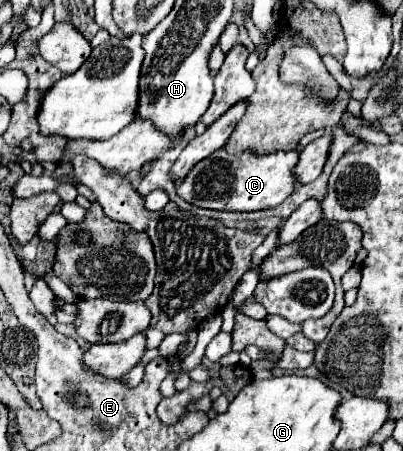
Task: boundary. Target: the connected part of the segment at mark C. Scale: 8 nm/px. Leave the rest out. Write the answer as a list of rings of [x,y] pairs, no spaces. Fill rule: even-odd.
[[[221,148],[191,168],[187,178],[177,186],[177,194],[189,204],[209,210],[255,212],[275,208],[295,190],[297,182],[293,176],[293,168],[297,160],[297,150],[273,152],[265,156],[243,152],[239,154],[239,160],[227,160],[227,152]]]

